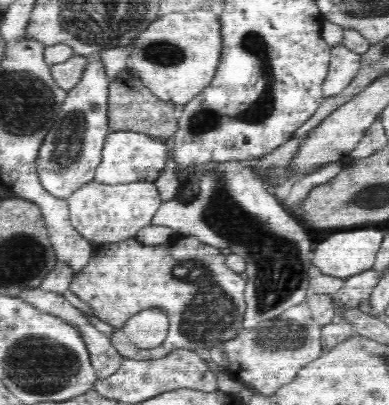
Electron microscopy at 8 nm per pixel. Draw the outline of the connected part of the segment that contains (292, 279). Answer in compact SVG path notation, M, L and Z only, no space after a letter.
M256 159L204 164L205 176L199 183L200 192L195 200L184 204L180 200L163 202L151 220L154 226L168 226L177 234L192 235L200 240L200 243L236 254L246 261L248 281L244 292L246 312L243 329L245 331L254 330L261 323L275 319L288 309L306 301L310 292L310 268L313 265L311 260L314 244L312 238L306 236L308 234L306 227L283 207L264 180L256 177L256 173L252 171L252 163L255 162Z

